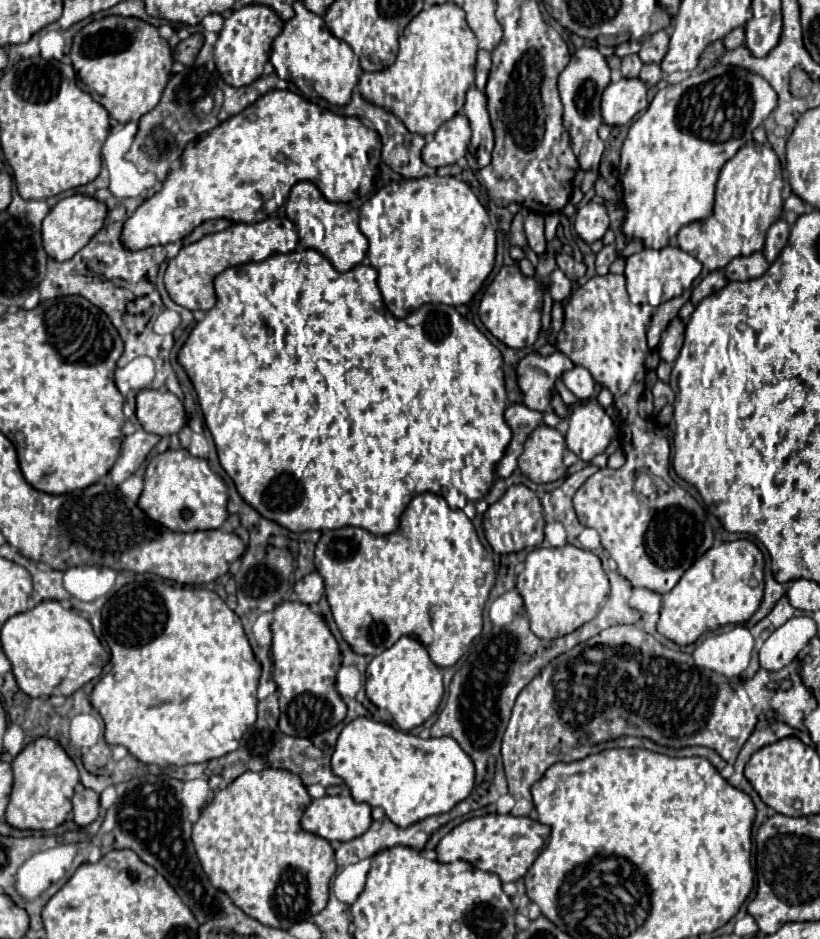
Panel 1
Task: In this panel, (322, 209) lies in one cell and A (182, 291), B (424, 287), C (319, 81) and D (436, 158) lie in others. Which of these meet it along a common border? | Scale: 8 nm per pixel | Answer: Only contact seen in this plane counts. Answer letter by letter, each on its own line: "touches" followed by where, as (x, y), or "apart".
A: touches (294, 229)
B: touches (363, 234)
C: apart
D: apart

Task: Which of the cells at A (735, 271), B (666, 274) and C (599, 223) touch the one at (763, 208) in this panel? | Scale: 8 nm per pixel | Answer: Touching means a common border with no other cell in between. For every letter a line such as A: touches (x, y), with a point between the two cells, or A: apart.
A: touches (738, 256)
B: touches (693, 256)
C: apart

